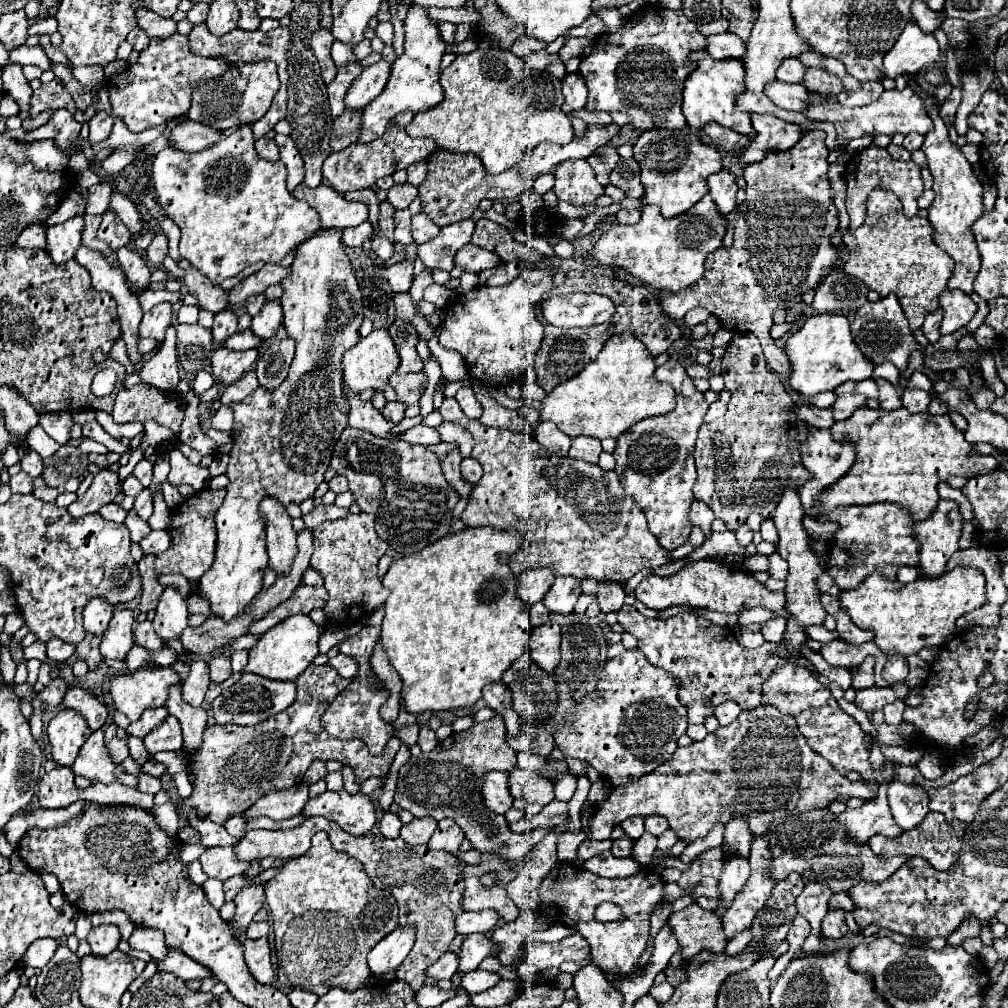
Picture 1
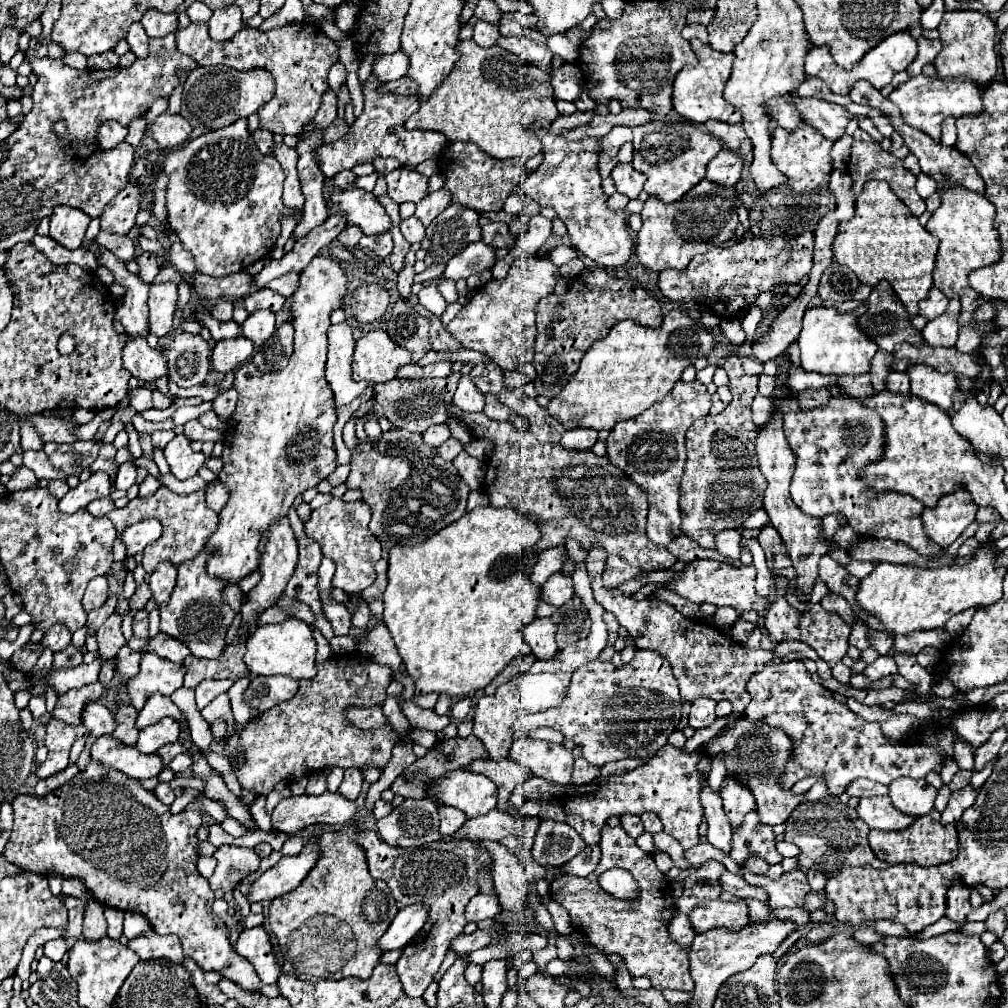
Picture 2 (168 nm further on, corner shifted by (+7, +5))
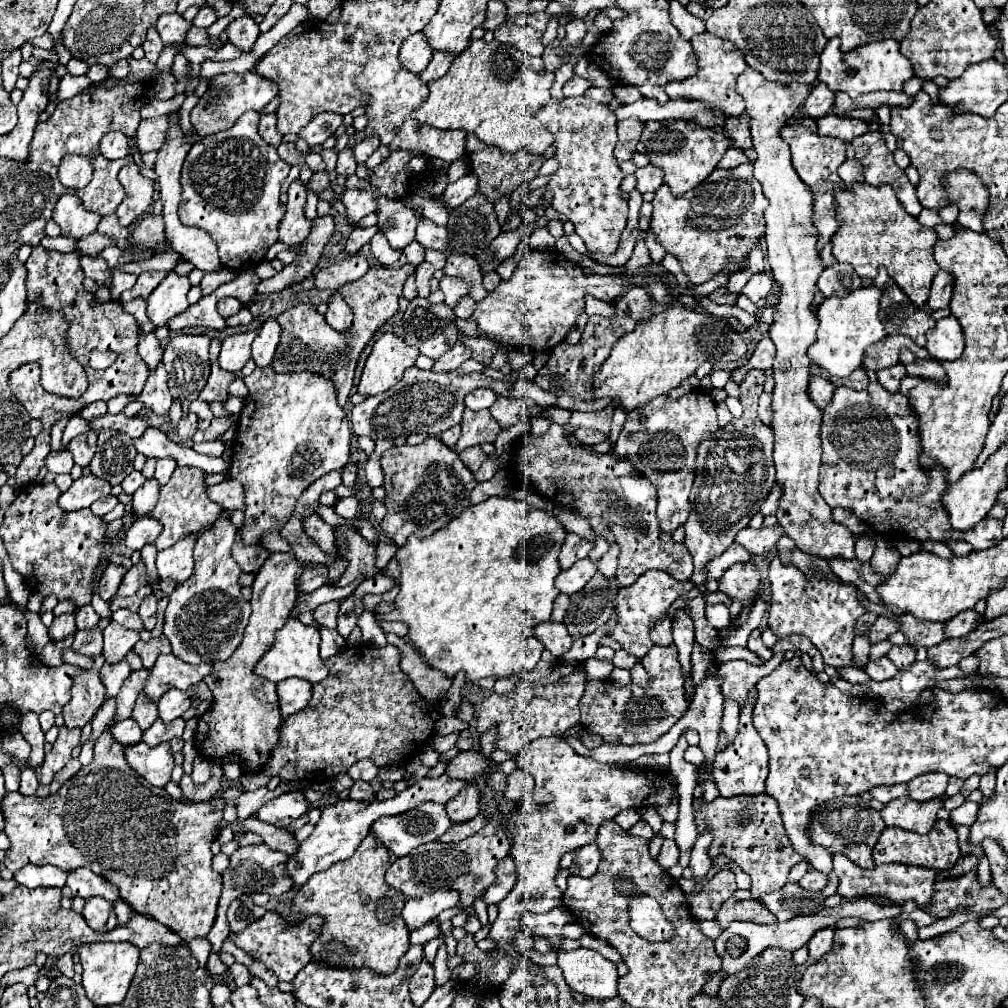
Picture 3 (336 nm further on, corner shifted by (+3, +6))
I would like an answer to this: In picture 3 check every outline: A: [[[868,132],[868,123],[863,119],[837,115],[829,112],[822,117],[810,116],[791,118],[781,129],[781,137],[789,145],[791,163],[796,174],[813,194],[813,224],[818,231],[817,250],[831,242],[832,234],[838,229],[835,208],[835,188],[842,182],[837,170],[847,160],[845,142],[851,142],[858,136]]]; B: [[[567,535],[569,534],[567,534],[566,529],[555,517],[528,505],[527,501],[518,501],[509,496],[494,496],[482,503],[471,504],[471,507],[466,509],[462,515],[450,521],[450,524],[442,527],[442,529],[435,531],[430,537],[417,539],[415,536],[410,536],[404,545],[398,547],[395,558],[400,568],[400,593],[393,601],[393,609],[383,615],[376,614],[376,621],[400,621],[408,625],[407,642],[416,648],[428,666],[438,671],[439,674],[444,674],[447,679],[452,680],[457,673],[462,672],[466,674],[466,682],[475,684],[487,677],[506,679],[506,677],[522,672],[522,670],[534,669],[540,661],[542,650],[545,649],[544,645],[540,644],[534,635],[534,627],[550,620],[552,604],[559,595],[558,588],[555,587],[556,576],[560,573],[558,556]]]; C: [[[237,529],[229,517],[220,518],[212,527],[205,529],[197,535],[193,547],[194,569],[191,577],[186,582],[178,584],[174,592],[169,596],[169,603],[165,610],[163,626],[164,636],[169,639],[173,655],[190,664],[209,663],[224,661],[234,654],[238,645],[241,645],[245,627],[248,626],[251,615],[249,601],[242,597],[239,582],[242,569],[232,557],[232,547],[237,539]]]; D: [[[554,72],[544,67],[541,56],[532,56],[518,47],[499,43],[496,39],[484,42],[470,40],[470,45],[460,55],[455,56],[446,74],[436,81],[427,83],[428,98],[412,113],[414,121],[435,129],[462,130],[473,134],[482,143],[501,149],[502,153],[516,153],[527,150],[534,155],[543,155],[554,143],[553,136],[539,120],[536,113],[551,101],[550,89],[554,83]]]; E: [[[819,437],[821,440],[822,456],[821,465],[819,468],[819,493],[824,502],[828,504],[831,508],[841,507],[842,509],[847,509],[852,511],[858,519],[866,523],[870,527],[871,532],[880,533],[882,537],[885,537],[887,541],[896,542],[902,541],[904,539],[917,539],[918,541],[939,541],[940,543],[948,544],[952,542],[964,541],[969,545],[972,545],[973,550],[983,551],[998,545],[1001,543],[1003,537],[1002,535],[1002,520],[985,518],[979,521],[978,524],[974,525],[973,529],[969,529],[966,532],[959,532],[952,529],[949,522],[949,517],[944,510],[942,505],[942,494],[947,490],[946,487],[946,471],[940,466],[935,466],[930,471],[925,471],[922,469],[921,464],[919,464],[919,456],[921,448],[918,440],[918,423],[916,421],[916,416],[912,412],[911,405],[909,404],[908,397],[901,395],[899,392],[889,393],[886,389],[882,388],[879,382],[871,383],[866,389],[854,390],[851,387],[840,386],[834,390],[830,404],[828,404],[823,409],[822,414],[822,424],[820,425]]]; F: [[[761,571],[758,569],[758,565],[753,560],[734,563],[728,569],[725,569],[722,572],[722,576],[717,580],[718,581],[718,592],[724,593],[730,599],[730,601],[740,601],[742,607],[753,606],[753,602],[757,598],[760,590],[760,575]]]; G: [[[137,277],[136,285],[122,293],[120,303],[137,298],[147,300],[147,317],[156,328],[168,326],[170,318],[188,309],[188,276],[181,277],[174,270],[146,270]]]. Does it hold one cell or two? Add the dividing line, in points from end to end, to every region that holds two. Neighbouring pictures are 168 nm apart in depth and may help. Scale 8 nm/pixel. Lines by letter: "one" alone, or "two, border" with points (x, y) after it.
A: two, border (815, 118), (816, 129), (819, 133), (838, 138), (844, 142)
B: one
C: one
D: one
E: one
F: one
G: two, border (168, 272), (157, 286), (147, 299)

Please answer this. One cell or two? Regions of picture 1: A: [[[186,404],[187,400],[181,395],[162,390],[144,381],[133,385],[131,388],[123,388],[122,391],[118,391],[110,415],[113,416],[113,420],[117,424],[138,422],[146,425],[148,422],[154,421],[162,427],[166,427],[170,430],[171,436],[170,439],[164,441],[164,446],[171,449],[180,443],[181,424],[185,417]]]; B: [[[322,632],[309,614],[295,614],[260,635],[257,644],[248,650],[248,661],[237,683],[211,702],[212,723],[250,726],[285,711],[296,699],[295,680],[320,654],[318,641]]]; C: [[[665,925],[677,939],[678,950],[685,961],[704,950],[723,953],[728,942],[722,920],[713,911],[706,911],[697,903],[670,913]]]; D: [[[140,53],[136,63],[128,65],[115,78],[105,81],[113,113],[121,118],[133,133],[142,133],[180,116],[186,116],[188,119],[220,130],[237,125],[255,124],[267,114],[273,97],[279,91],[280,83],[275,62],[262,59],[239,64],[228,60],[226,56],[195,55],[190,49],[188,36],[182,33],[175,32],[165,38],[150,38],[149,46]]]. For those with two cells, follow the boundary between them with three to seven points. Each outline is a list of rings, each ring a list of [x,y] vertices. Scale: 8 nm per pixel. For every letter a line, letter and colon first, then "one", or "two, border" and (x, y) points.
A: one
B: two, border (243, 672), (253, 672), (266, 678), (294, 681)
C: one
D: two, border (239, 65), (226, 70), (218, 77), (203, 81), (192, 92), (190, 106), (186, 115)

